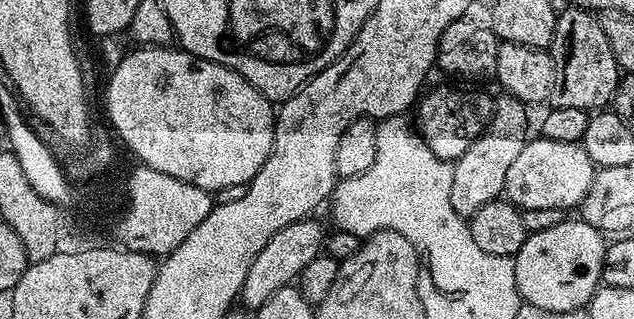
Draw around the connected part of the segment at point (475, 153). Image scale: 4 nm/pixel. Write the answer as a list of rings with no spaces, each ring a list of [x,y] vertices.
[[[500,94],[495,97],[492,117],[477,138],[452,164],[452,181],[450,182],[450,206],[459,216],[470,218],[486,206],[486,202],[497,199],[503,193],[506,173],[510,170],[514,158],[522,154],[522,146],[528,143],[528,112],[524,103],[513,96]]]

